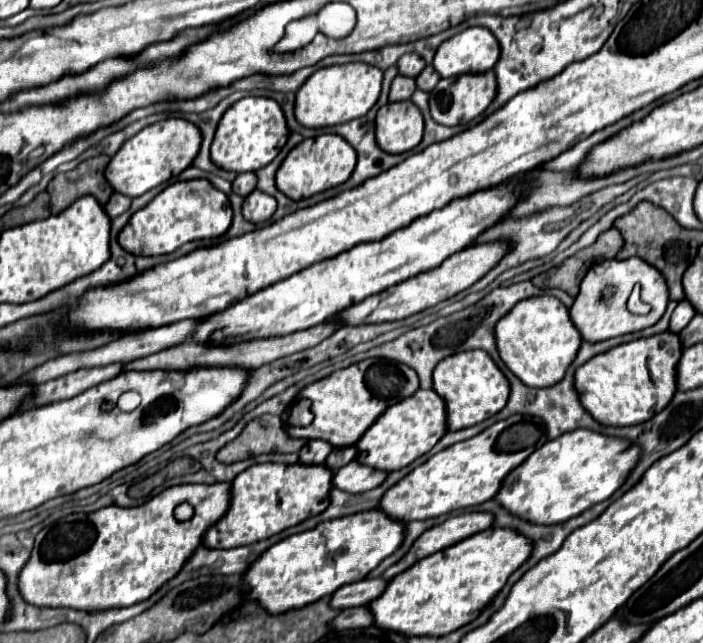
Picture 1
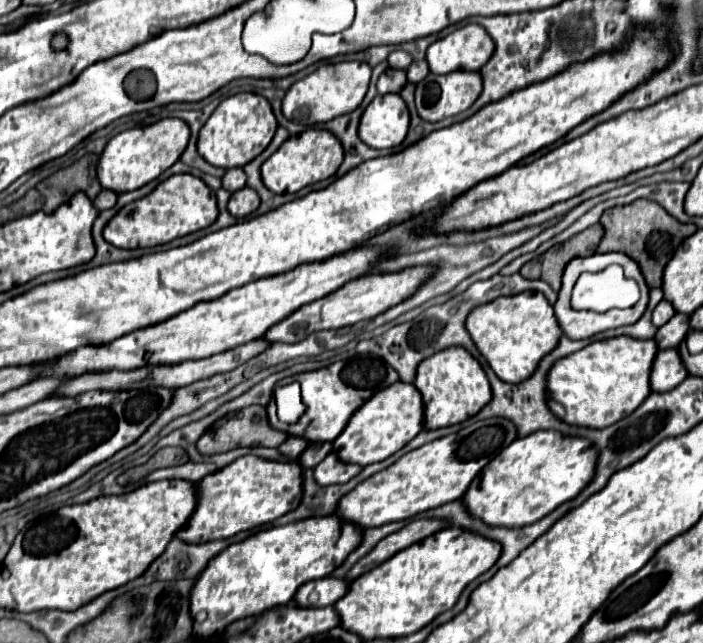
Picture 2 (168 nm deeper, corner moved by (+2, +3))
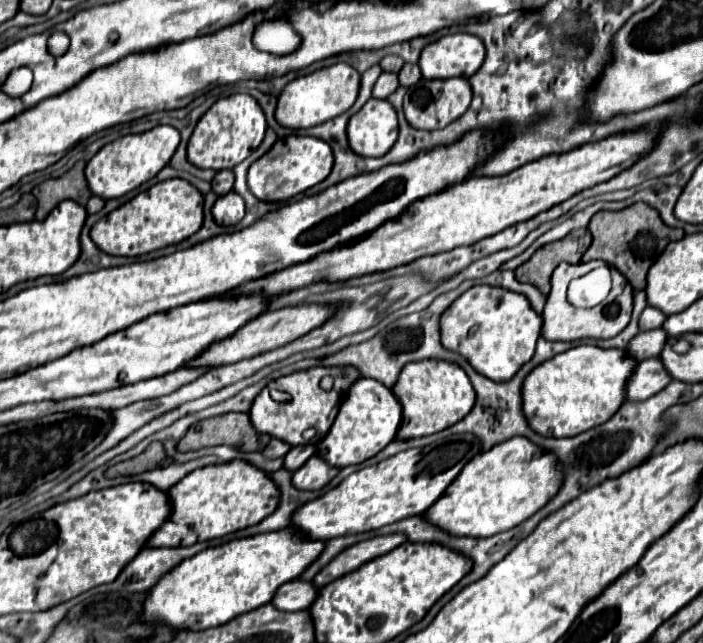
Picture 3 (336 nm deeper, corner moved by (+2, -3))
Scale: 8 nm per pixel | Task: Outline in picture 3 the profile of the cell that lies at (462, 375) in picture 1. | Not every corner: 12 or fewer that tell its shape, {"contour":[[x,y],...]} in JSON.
{"contour":[[410,362],[394,396],[396,438],[460,422],[476,392],[458,364]]}

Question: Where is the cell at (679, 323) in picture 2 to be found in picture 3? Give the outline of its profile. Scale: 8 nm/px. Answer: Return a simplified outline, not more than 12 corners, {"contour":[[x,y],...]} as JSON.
{"contour":[[662,328],[636,334],[628,344],[634,360],[656,358],[666,344]]}

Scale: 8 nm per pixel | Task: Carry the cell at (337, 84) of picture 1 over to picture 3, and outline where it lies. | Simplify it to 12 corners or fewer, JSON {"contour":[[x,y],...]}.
{"contour":[[344,62],[288,82],[276,122],[318,126],[354,104],[360,74]]}

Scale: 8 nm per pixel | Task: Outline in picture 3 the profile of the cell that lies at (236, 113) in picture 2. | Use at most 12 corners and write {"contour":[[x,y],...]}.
{"contour":[[252,96],[220,98],[198,120],[188,162],[234,168],[260,146]]}

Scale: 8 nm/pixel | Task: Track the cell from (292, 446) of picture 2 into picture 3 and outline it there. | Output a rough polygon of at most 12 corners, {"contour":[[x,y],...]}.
{"contour":[[272,438],[260,454],[282,458],[290,446]]}

